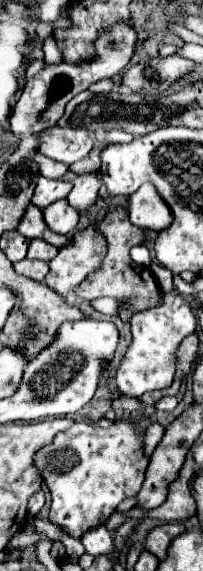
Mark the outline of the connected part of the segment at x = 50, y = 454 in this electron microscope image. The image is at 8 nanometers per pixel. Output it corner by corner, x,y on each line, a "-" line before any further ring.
126,421
108,429
74,423
50,445
44,445
34,455
34,465
52,493
52,523
64,527
72,537
82,537
88,529
104,525
126,497
138,495
148,467
148,457
142,455
142,437
144,431

